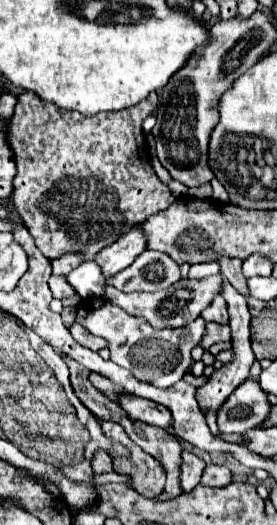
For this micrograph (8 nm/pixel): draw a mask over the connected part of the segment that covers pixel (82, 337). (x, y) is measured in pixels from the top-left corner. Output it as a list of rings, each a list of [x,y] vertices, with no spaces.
[[[72,324],[70,334],[72,334],[72,338],[74,338],[80,346],[86,346],[86,348],[90,348],[90,350],[94,350],[94,352],[98,352],[98,350],[102,350],[102,348],[108,348],[108,342],[106,342],[106,340],[102,340],[102,338],[98,338],[98,336],[94,336],[94,334],[90,334],[88,330],[82,330],[82,326],[78,326],[78,324]]]

